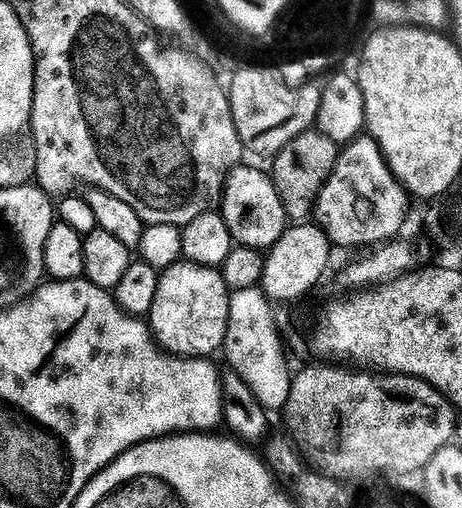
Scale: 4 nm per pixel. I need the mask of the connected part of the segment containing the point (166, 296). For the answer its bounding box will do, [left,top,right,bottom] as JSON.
[148,262,231,358]

